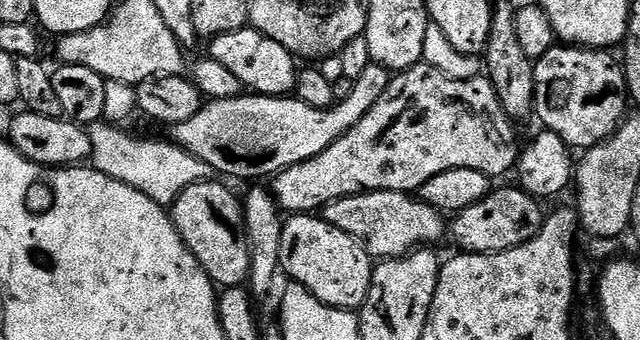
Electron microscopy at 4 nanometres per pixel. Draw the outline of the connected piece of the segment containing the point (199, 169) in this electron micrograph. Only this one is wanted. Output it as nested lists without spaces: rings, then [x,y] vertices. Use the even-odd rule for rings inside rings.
[[[114,81],[106,82],[106,109],[104,119],[87,124],[90,137],[92,158],[90,160],[93,170],[102,172],[104,176],[114,177],[123,184],[130,184],[132,188],[146,193],[148,197],[163,207],[171,206],[178,196],[190,185],[207,182],[213,178],[212,167],[206,165],[201,159],[193,157],[175,143],[166,140],[146,139],[126,133],[110,124],[120,123],[128,119],[137,110],[136,87],[130,83]]]

